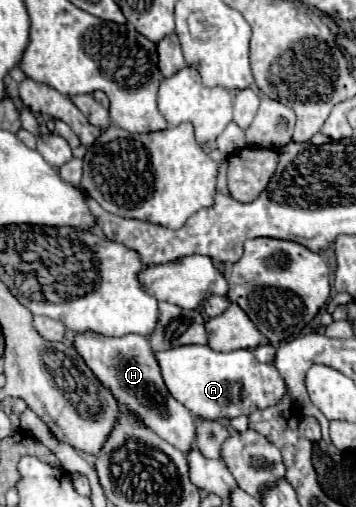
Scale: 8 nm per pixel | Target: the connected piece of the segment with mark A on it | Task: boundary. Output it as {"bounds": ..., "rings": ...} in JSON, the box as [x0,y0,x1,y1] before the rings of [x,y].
{"bounds":[156,346,286,420],"rings":[[[180,346],[170,348],[168,352],[156,352],[164,382],[168,392],[184,404],[194,416],[204,416],[206,420],[230,420],[240,414],[252,414],[256,408],[268,408],[278,404],[286,394],[286,382],[276,370],[274,364],[262,364],[254,358],[252,350],[234,350],[234,352],[214,352],[208,346]]]}

